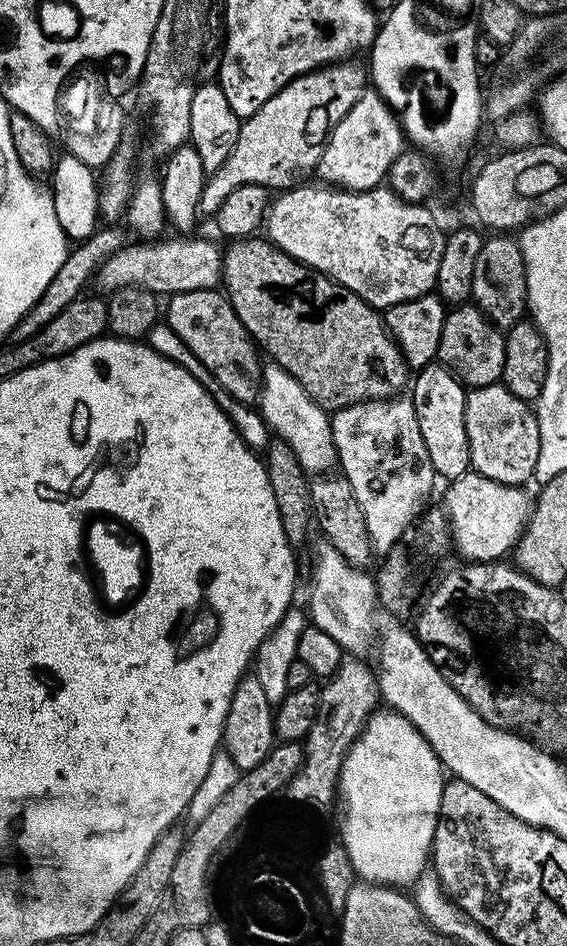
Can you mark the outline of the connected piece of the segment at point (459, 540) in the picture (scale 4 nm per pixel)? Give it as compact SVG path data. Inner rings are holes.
M469 470L466 474L462 474L456 480L447 481L446 487L448 489L444 492L444 501L442 501L442 507L448 517L448 527L450 529L450 540L451 543L456 543L456 548L461 552L463 559L468 562L496 562L501 558L507 557L504 556L513 551L515 547L515 543L520 539L520 533L523 532L524 527L528 524L528 516L532 513L532 505L534 503L533 497L530 495L527 496L524 493L525 489L523 487L514 485L514 484L499 484L498 482L494 482L490 478L486 478L482 474L478 474L477 472Z

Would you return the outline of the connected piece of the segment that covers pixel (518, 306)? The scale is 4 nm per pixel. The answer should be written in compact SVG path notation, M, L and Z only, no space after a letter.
M492 234L487 237L474 262L474 286L472 300L484 311L484 316L501 330L513 328L525 319L528 311L526 294L526 266L517 239L508 234Z

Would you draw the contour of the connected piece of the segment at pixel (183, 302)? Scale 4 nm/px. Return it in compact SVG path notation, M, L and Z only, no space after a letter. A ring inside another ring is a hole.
M199 288L185 292L173 292L167 297L166 322L190 350L194 350L198 362L222 382L227 393L246 405L255 405L262 383L262 360L248 331L242 326L227 295L216 288Z

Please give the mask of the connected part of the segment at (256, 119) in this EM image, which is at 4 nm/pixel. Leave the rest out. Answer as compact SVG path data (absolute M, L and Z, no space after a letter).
M337 62L327 66L321 66L314 72L308 72L305 76L299 76L289 82L262 110L247 117L241 123L238 142L234 142L234 150L230 150L230 156L224 164L211 173L205 181L202 198L199 199L197 213L201 216L214 216L226 200L230 190L247 184L260 184L269 190L287 190L297 183L296 175L299 172L315 169L316 163L322 158L322 150L328 142L328 135L350 114L350 106L362 98L362 94L369 87L370 76L360 64L356 62Z

